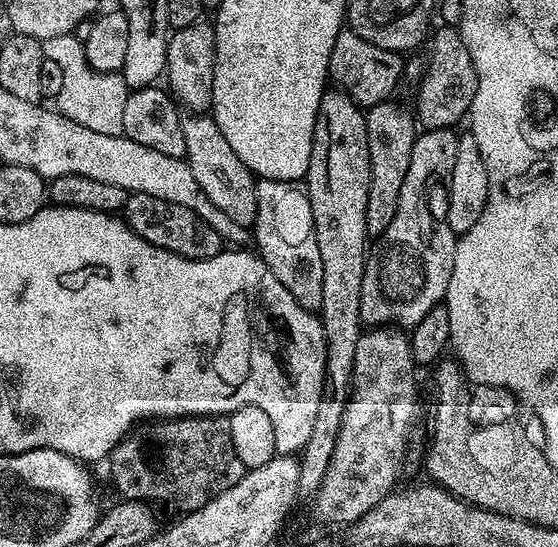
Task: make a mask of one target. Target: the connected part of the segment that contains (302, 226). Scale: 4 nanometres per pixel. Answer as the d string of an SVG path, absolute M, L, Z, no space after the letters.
M259 178L255 184L253 242L264 264L285 284L289 296L301 308L317 312L321 308L321 251L317 249L313 208L306 189L299 182Z

